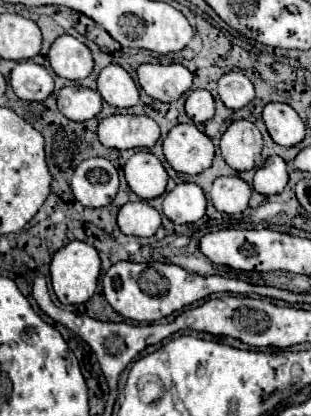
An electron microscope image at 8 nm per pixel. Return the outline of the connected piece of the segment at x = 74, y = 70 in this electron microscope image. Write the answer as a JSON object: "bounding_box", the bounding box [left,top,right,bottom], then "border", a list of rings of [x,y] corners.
{"bounding_box":[48,34,94,80],"border":[[[68,34],[54,40],[48,58],[52,70],[66,80],[82,80],[92,72],[94,66],[88,46]]]}

